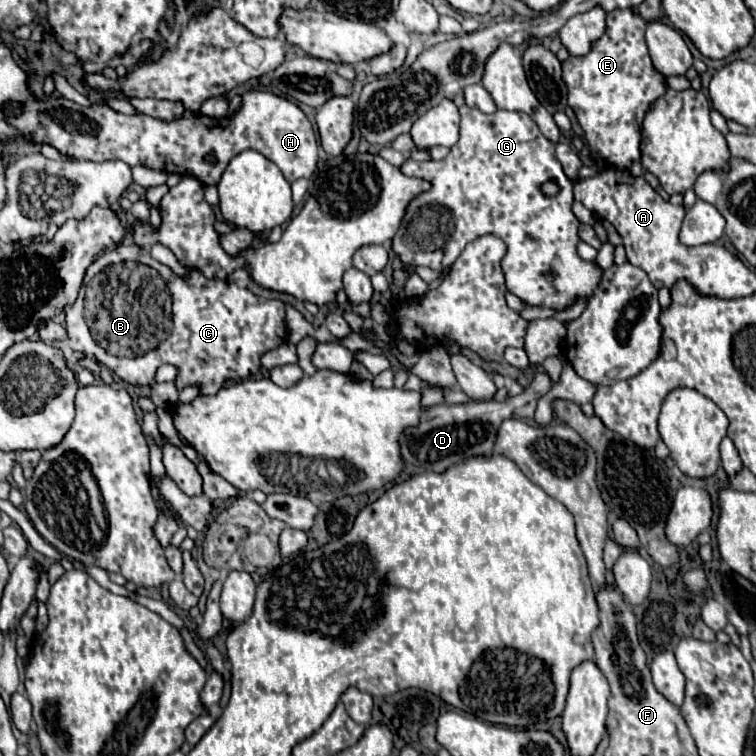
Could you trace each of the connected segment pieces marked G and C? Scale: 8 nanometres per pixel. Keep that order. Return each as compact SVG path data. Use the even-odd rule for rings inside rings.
M459 107L461 113L461 135L459 141L451 147L449 155L441 161L413 161L409 159L401 171L405 175L421 177L431 181L431 189L411 201L407 213L401 223L401 231L393 237L393 251L401 257L407 267L423 265L433 271L439 271L451 265L463 251L463 247L483 235L497 235L507 245L507 255L503 259L503 273L507 289L523 299L529 305L565 309L575 303L581 295L593 295L595 287L601 281L601 269L595 263L585 263L575 247L579 243L577 227L579 221L571 211L573 205L573 181L563 173L561 163L555 157L555 145L545 139L537 127L537 123L519 111L499 109L491 115L483 115L473 107ZM547 179L555 179L561 185L561 191L549 199L541 193L541 183ZM547 269L553 269L553 275L545 275Z
M159 267L161 277L167 281L173 295L173 331L171 335L155 349L141 357L115 357L103 347L99 347L89 333L89 327L83 319L83 295L75 305L65 309L67 315L67 333L69 345L75 351L93 355L99 363L113 369L117 377L131 385L149 385L149 379L155 379L155 371L163 363L173 363L179 369L177 387L199 385L203 395L217 393L229 379L247 379L255 375L261 367L259 359L265 351L271 351L285 343L285 303L275 299L263 299L253 295L249 289L239 289L235 283L225 283L219 279L207 279L199 271L191 271L189 281L179 279L171 269ZM225 299L233 299L231 309ZM231 313L231 315L229 315Z

